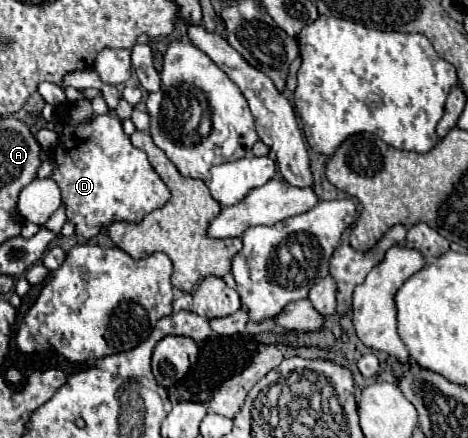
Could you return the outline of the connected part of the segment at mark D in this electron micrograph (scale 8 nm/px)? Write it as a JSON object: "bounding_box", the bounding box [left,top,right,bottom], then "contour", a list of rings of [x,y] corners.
{"bounding_box":[51,101,169,239],"contour":[[[89,101],[65,103],[59,111],[59,121],[65,127],[59,137],[59,145],[51,151],[53,159],[57,161],[57,169],[53,171],[51,177],[61,187],[61,197],[67,209],[67,219],[75,223],[75,233],[85,239],[97,235],[103,225],[109,225],[113,221],[141,221],[147,213],[163,207],[169,199],[169,189],[159,179],[155,169],[149,165],[147,155],[135,149],[129,137],[125,137],[121,129],[121,119],[117,119],[113,113],[107,113],[107,115],[99,115],[91,123],[85,123],[89,115],[91,115]]]}

